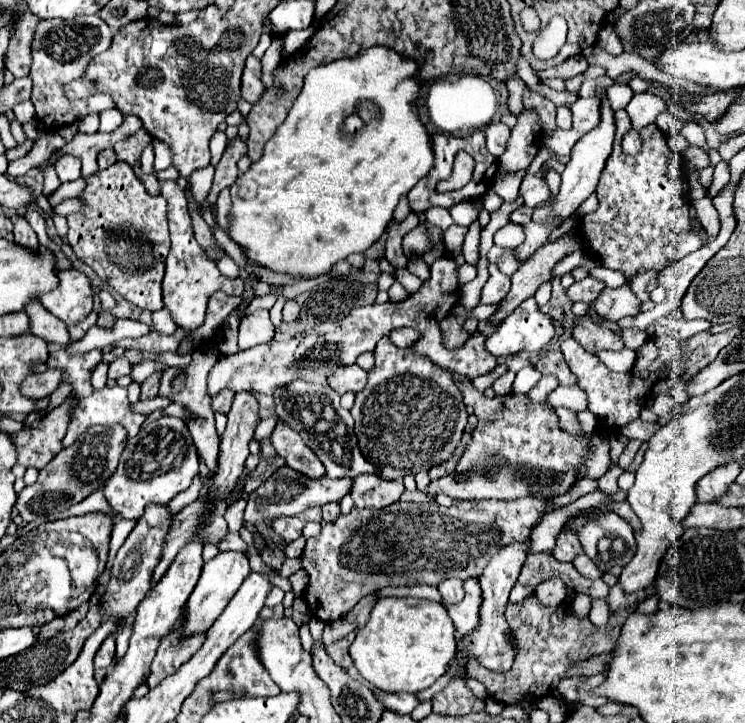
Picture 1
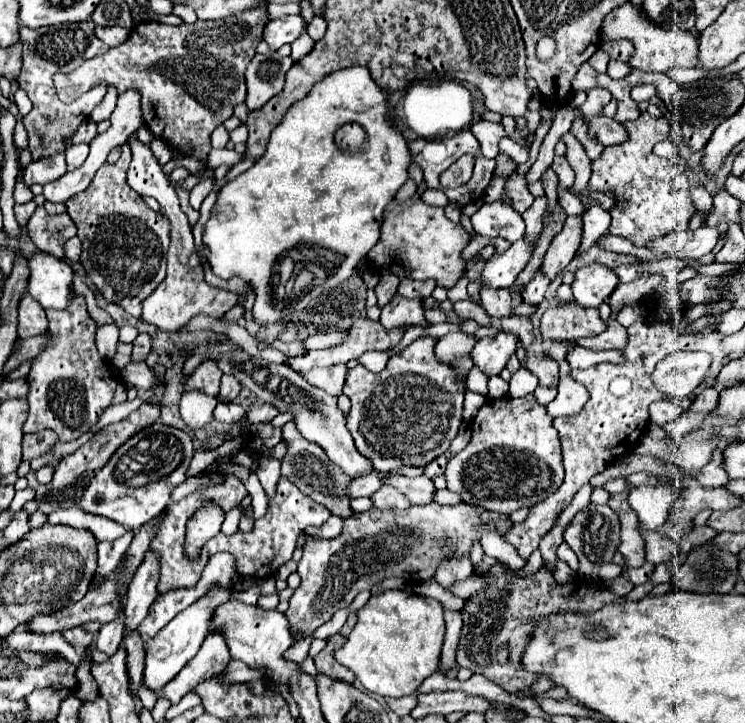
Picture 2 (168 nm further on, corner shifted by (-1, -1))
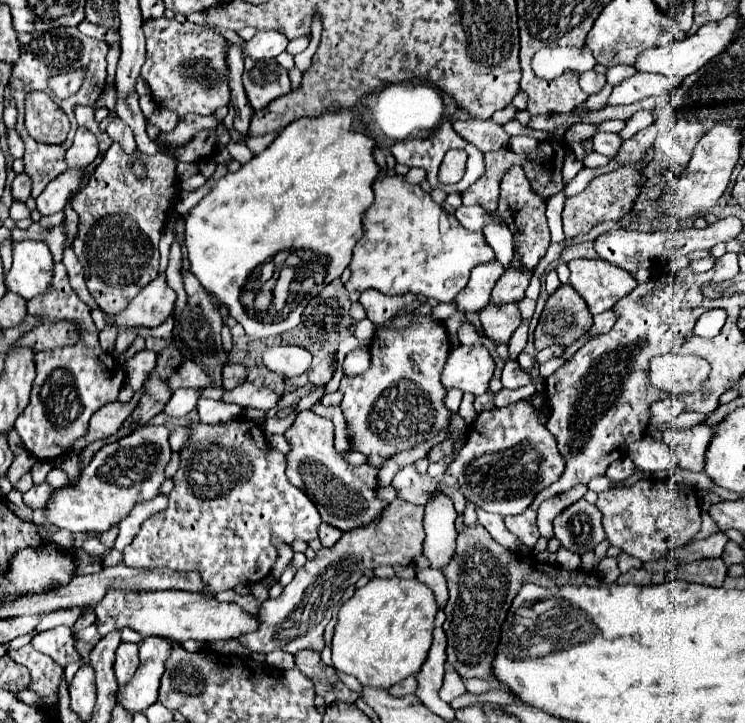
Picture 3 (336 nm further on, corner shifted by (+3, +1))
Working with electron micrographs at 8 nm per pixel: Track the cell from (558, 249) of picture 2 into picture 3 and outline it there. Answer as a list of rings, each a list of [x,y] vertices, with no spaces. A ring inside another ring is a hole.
[[[630,167],[616,169],[612,173],[598,175],[582,193],[568,197],[562,211],[562,223],[564,223],[564,235],[566,239],[586,235],[592,227],[596,227],[602,221],[618,221],[624,213],[628,213],[638,197],[638,185],[642,181],[642,173]]]

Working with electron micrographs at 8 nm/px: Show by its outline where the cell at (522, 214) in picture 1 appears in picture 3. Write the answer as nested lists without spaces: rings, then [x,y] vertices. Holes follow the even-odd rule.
[[[472,205],[472,207],[460,207],[456,209],[456,219],[470,231],[482,231],[484,225],[502,225],[508,227],[508,223],[498,217],[498,213],[486,211],[482,205]]]

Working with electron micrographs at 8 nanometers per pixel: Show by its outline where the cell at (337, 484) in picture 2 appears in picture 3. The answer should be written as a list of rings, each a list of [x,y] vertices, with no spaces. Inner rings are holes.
[[[302,411],[286,429],[284,437],[292,447],[286,455],[286,477],[294,487],[302,489],[314,501],[324,523],[346,531],[358,525],[368,525],[374,521],[374,517],[378,517],[378,513],[382,513],[386,503],[374,497],[378,469],[366,463],[354,467],[340,457],[340,453],[334,449],[334,423],[330,419],[324,419],[314,411]]]

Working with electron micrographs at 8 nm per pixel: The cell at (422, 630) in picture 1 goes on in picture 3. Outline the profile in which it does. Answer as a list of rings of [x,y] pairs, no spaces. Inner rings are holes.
[[[370,579],[368,585],[356,589],[338,613],[332,639],[334,667],[356,677],[362,685],[378,689],[390,689],[402,679],[416,675],[432,645],[436,611],[434,593],[418,579]]]

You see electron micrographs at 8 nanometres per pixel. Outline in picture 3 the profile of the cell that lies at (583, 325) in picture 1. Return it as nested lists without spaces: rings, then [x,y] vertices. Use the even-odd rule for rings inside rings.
[[[562,285],[550,295],[540,315],[534,345],[538,351],[554,343],[572,345],[572,341],[590,331],[592,325],[592,313],[586,309],[582,297],[578,297],[570,285]]]

